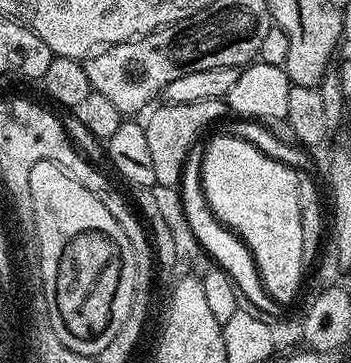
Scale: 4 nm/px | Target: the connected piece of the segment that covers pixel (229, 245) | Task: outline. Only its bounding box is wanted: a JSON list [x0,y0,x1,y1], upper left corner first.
[179,146,282,318]

